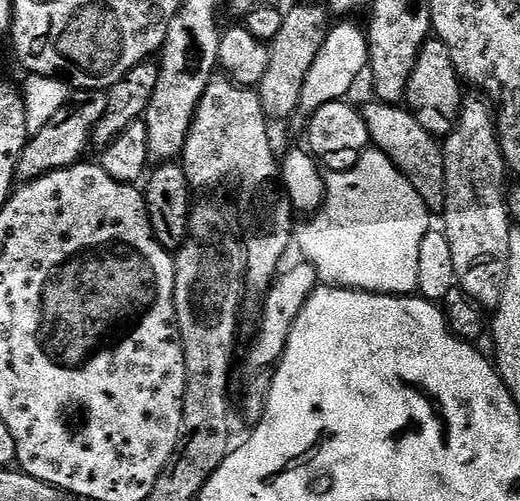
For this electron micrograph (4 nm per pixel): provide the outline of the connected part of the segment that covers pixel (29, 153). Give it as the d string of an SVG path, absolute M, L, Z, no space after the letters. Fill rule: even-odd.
M77 91L70 96L63 107L52 117L51 123L43 127L43 131L32 134L29 142L17 160L17 177L22 182L35 181L38 177L54 173L57 169L65 169L82 160L85 148L90 148L93 140L93 128L99 119L103 119L103 111L107 111L108 96L101 91Z

